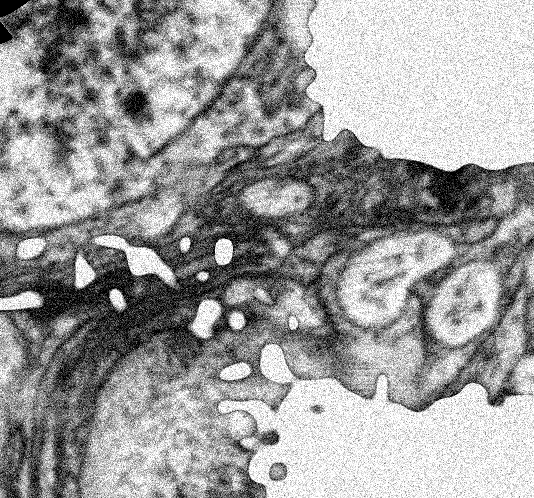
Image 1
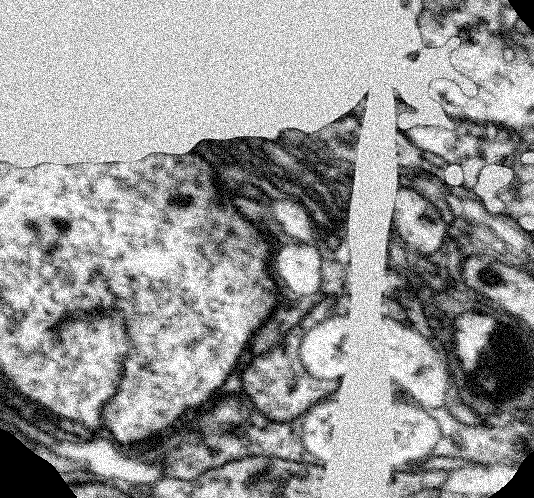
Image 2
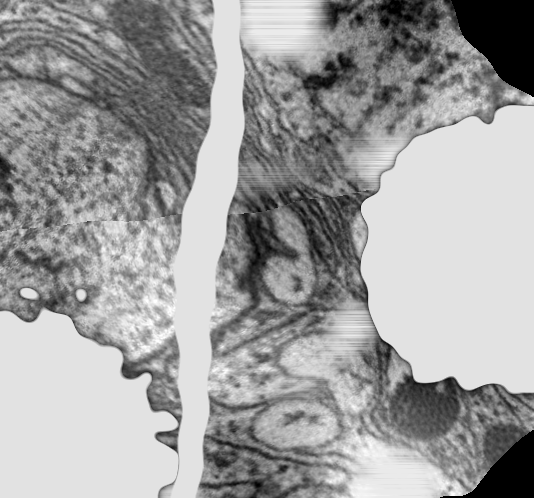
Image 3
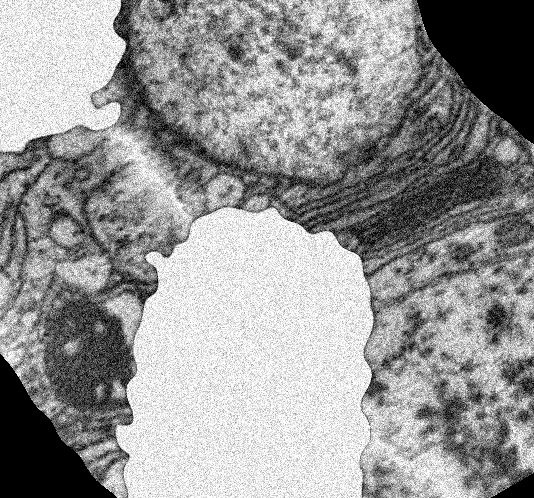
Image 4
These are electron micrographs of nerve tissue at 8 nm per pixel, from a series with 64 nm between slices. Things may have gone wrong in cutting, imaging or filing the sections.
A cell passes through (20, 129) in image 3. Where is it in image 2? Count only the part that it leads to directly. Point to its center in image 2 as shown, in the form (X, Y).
(114, 285)

